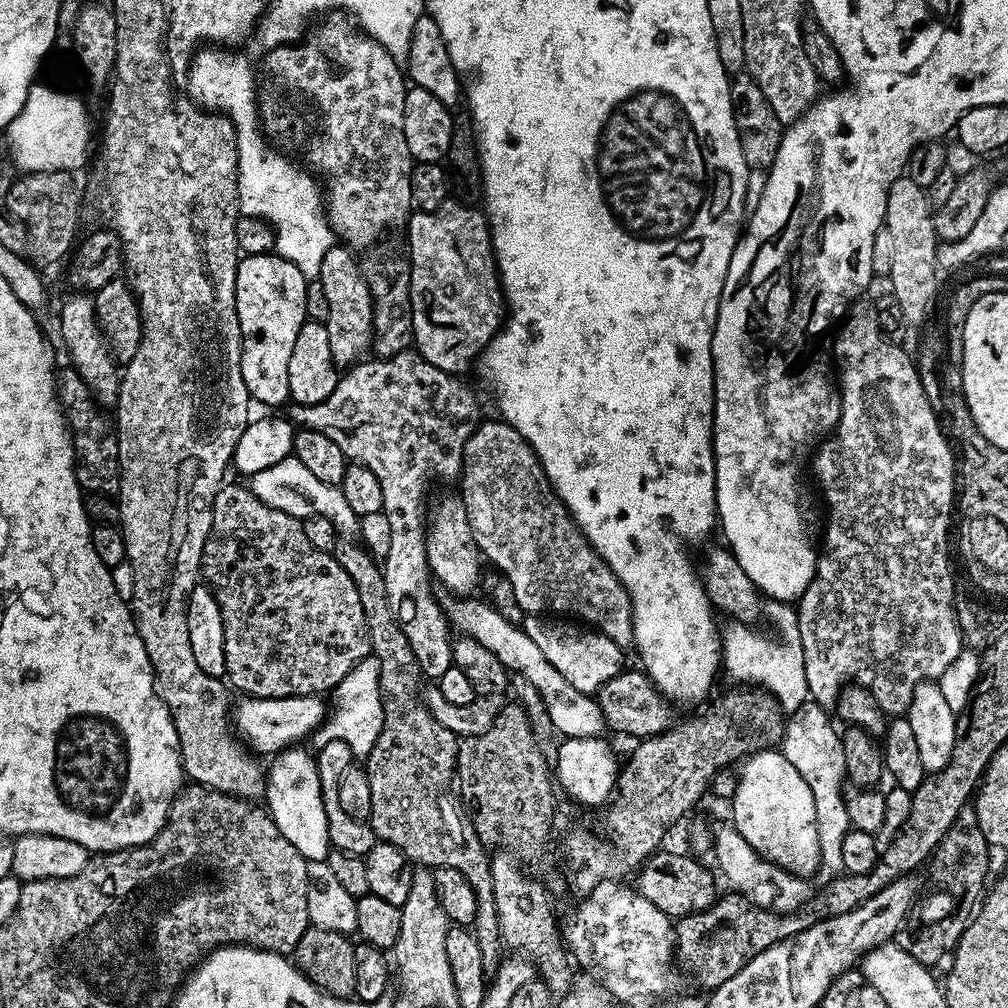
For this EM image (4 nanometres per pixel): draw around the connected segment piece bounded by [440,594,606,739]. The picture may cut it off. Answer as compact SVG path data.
M448 594L445 597L440 603L451 627L458 628L461 635L472 637L483 648L490 650L511 673L520 672L525 678L529 678L544 702L553 729L559 731L559 735L572 739L600 736L605 731L606 725L599 701L566 681L566 678L547 661L546 654L531 641L523 627L508 622L505 617L507 615L489 601L478 600L476 596L454 597Z

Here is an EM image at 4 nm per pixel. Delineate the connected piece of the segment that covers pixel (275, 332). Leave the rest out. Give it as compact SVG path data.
M269 254L267 256L244 256L236 265L236 309L238 310L238 322L240 323L240 365L242 366L242 382L246 382L246 390L253 401L260 404L280 404L289 399L288 374L290 372L290 353L294 350L294 338L298 338L298 330L305 322L306 290L308 281L305 280L302 270L294 266L294 262L283 260L281 256Z

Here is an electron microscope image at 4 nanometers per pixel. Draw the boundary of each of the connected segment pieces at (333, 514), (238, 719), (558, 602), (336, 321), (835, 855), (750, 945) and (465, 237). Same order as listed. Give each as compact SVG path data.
M293 455L285 457L277 465L270 466L260 473L252 474L250 487L257 498L266 502L266 506L270 506L274 510L282 510L297 518L324 516L330 522L334 522L337 535L346 538L357 537L360 533L360 519L354 514L354 510L347 503L345 495L342 494L339 487L319 481Z
M319 695L287 696L286 698L258 698L244 696L234 704L234 728L241 741L261 757L279 754L289 746L307 741L326 720L324 704Z
M499 418L487 420L477 424L470 434L464 450L463 471L458 477L458 494L464 500L466 518L470 518L470 530L474 530L474 542L478 542L481 557L487 563L489 560L500 571L497 573L510 582L516 608L521 613L563 614L575 618L610 638L622 650L627 649L632 644L632 600L622 582L588 545L568 507L550 486L542 462L538 462L526 438Z
M334 246L326 250L318 279L322 282L322 291L330 306L330 314L323 323L330 338L332 361L337 366L351 366L365 355L364 351L369 351L372 342L372 299L366 286L366 278L362 278L360 261L354 255L353 249Z
M805 700L798 710L789 713L780 743L780 751L800 772L814 796L816 828L821 850L818 874L826 882L835 880L844 872L842 842L851 829L844 787L842 788L842 782L845 783L847 777L843 737L838 730L836 732L829 716L831 718L829 711L816 700Z
M739 894L721 895L715 904L701 912L679 917L674 924L674 956L705 990L728 982L750 958L762 954L770 946L798 934L817 923L818 916L808 910L788 913L775 912L771 907L760 908Z
M456 198L449 200L438 210L433 212L413 211L406 221L408 228L408 248L406 255L412 265L412 277L410 278L410 302L412 303L412 335L415 351L419 352L426 362L438 366L438 370L453 374L464 374L468 368L468 363L475 361L480 353L487 348L492 337L500 331L506 319L506 305L504 302L504 290L500 287L500 274L496 271L496 255L492 253L492 229L488 227L487 215L479 207L467 208L464 204L459 204Z

